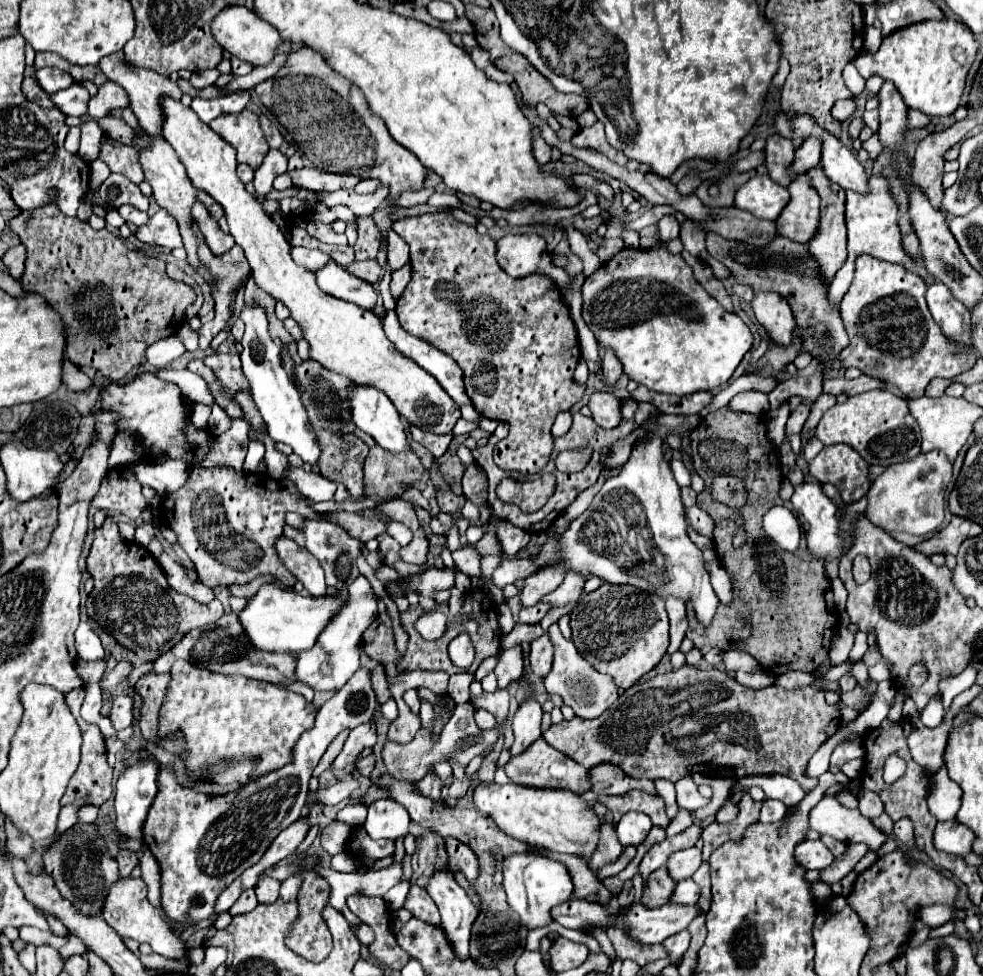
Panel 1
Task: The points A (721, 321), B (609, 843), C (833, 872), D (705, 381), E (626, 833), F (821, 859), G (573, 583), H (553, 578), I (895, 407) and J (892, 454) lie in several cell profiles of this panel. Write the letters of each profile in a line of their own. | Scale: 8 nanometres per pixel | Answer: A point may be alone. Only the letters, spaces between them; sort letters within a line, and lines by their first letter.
A D
B
C
E
F
G
H
I J

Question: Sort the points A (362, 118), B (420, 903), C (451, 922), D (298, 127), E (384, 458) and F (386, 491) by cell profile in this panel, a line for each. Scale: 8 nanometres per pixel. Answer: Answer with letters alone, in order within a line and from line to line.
A D
B
C
E F

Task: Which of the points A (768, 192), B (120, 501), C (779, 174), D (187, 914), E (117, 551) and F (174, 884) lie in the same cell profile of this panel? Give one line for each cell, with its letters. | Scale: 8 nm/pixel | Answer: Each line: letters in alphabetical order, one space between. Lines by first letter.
A
B
C
D F
E

